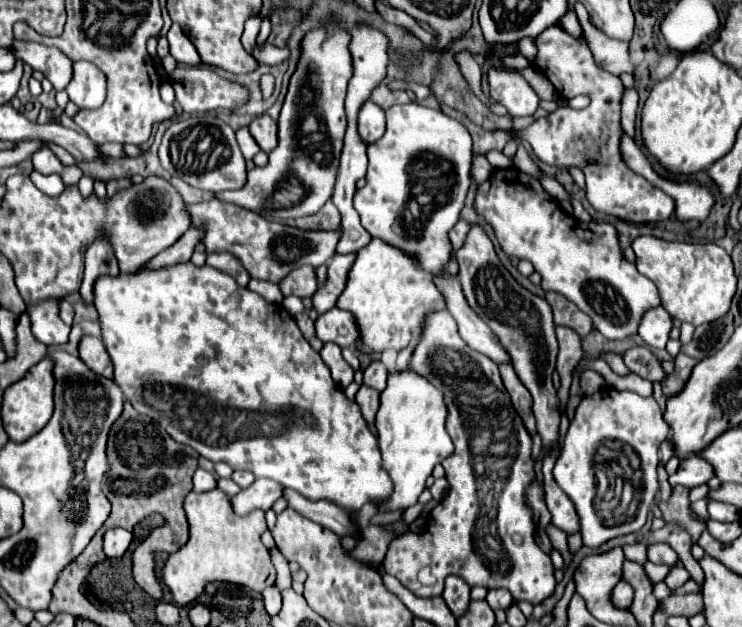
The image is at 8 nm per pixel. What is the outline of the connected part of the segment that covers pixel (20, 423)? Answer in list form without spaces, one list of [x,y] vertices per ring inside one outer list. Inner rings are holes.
[[[45,357],[37,365],[33,365],[21,381],[13,383],[5,391],[1,417],[3,417],[5,431],[9,433],[11,441],[25,441],[25,439],[33,437],[37,431],[41,431],[49,423],[49,419],[53,415],[53,385],[55,385],[53,359]]]

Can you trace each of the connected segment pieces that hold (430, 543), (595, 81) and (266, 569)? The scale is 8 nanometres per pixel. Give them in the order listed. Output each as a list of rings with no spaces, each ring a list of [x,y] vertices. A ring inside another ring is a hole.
[[[433,313],[429,315],[427,323],[425,323],[425,331],[421,333],[421,339],[415,347],[415,353],[411,357],[411,363],[413,371],[417,371],[419,375],[425,375],[427,379],[431,379],[433,385],[437,387],[443,387],[443,393],[445,393],[445,403],[447,403],[447,409],[449,409],[449,417],[447,417],[447,433],[451,435],[453,439],[453,445],[455,445],[455,451],[449,459],[445,459],[441,465],[445,469],[445,477],[449,481],[449,493],[447,497],[441,501],[441,505],[437,505],[433,511],[431,511],[431,527],[425,535],[415,535],[415,533],[407,533],[405,537],[399,537],[395,539],[389,549],[387,549],[387,555],[385,555],[385,567],[389,567],[389,575],[397,577],[409,591],[413,591],[417,597],[437,597],[443,593],[443,581],[447,575],[451,573],[457,573],[461,575],[471,587],[473,585],[481,585],[481,587],[487,587],[487,589],[507,589],[511,591],[511,595],[515,597],[515,601],[529,601],[531,605],[539,605],[541,601],[545,601],[547,597],[551,597],[555,593],[555,567],[549,559],[547,553],[543,553],[537,543],[535,543],[535,523],[533,523],[533,515],[531,515],[531,509],[525,505],[525,489],[529,487],[531,479],[533,479],[533,461],[531,461],[531,439],[529,439],[529,433],[525,431],[525,425],[521,421],[521,417],[517,415],[517,411],[513,409],[511,405],[511,399],[509,399],[509,393],[507,389],[503,387],[503,381],[499,377],[499,367],[497,363],[493,363],[489,357],[485,355],[477,355],[477,351],[469,349],[469,345],[459,337],[457,333],[457,323],[451,319],[449,313]],[[481,455],[479,461],[483,461],[481,467],[473,467],[475,465],[475,457]]]
[[[549,27],[537,37],[537,49],[539,53],[535,65],[553,83],[557,95],[563,99],[587,95],[591,103],[583,111],[559,109],[543,119],[537,119],[527,129],[520,130],[517,136],[529,141],[539,161],[561,169],[581,169],[587,179],[587,199],[595,211],[603,211],[607,215],[633,223],[653,223],[669,219],[675,211],[673,199],[661,189],[653,187],[645,177],[633,173],[621,157],[619,145],[623,129],[619,121],[621,99],[625,91],[621,79],[595,65],[585,35],[581,39],[575,39],[561,27]]]
[[[213,489],[207,493],[191,491],[185,499],[185,511],[189,519],[189,541],[177,553],[169,555],[163,567],[163,583],[173,593],[173,601],[179,605],[189,605],[197,601],[203,587],[211,581],[227,581],[235,585],[245,585],[253,591],[263,591],[267,579],[275,581],[275,567],[269,557],[269,549],[261,543],[261,533],[267,529],[265,511],[251,511],[239,517],[233,511],[231,499],[221,491]]]

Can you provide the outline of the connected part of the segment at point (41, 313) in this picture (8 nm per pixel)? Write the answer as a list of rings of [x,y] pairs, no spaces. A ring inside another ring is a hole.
[[[45,299],[37,305],[27,307],[27,315],[31,321],[31,331],[37,341],[45,345],[61,345],[67,343],[69,325],[65,325],[59,317],[59,299]]]

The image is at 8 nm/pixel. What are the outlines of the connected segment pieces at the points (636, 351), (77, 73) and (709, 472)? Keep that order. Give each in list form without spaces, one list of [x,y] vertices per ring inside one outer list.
[[[631,347],[623,353],[623,361],[629,367],[629,371],[641,375],[643,379],[649,379],[653,383],[661,383],[667,373],[661,367],[659,357],[649,347]]]
[[[75,61],[73,63],[73,77],[69,85],[65,87],[69,99],[79,107],[79,109],[97,109],[105,101],[105,75],[89,61]]]
[[[687,455],[681,459],[679,469],[673,475],[669,475],[669,483],[671,487],[683,485],[691,489],[707,483],[711,477],[713,477],[713,467],[709,467],[709,463],[705,463],[703,459],[697,459],[697,455]]]

